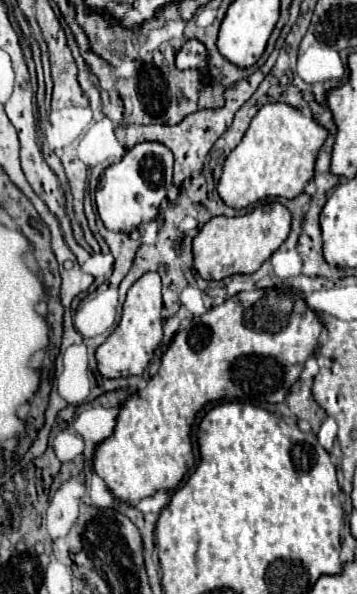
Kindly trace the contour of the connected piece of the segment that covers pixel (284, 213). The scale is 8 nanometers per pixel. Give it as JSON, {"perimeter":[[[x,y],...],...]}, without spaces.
{"perimeter":[[[267,202],[243,216],[215,216],[193,238],[193,266],[203,280],[223,280],[233,274],[253,274],[289,236],[289,210]]]}

